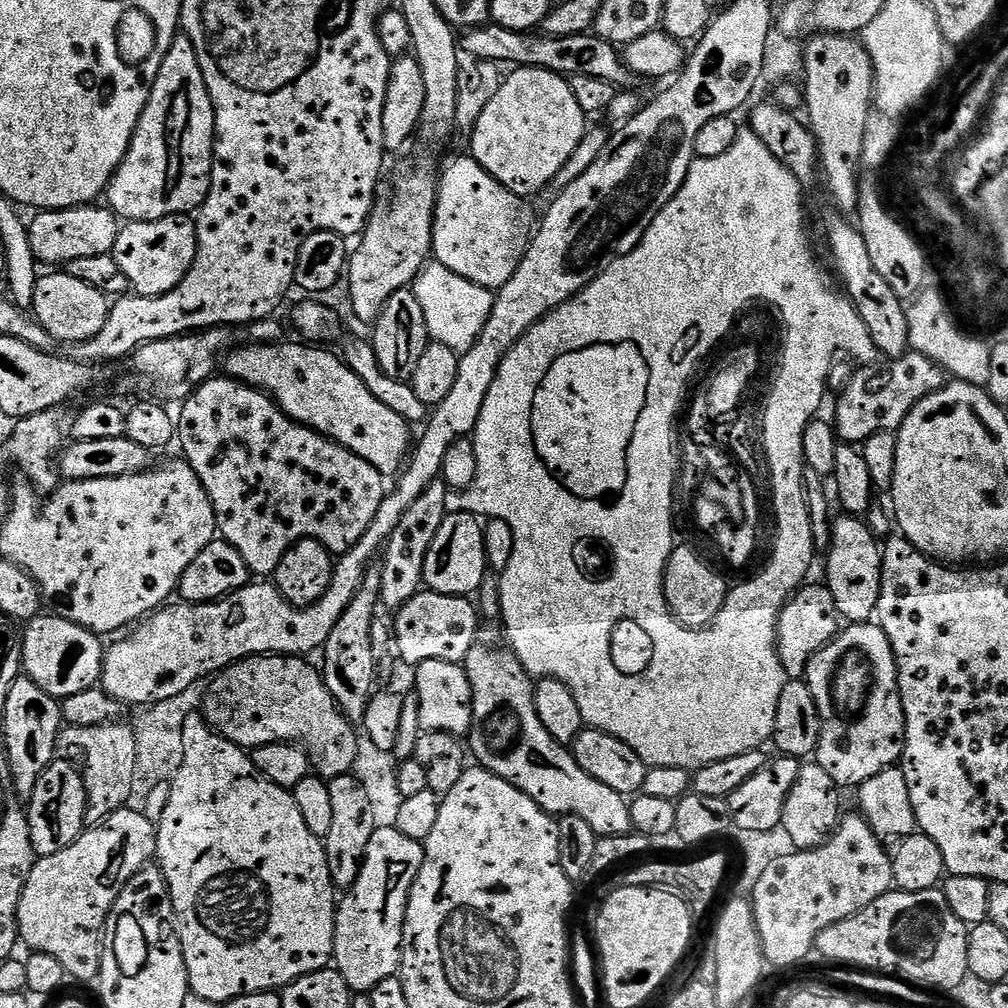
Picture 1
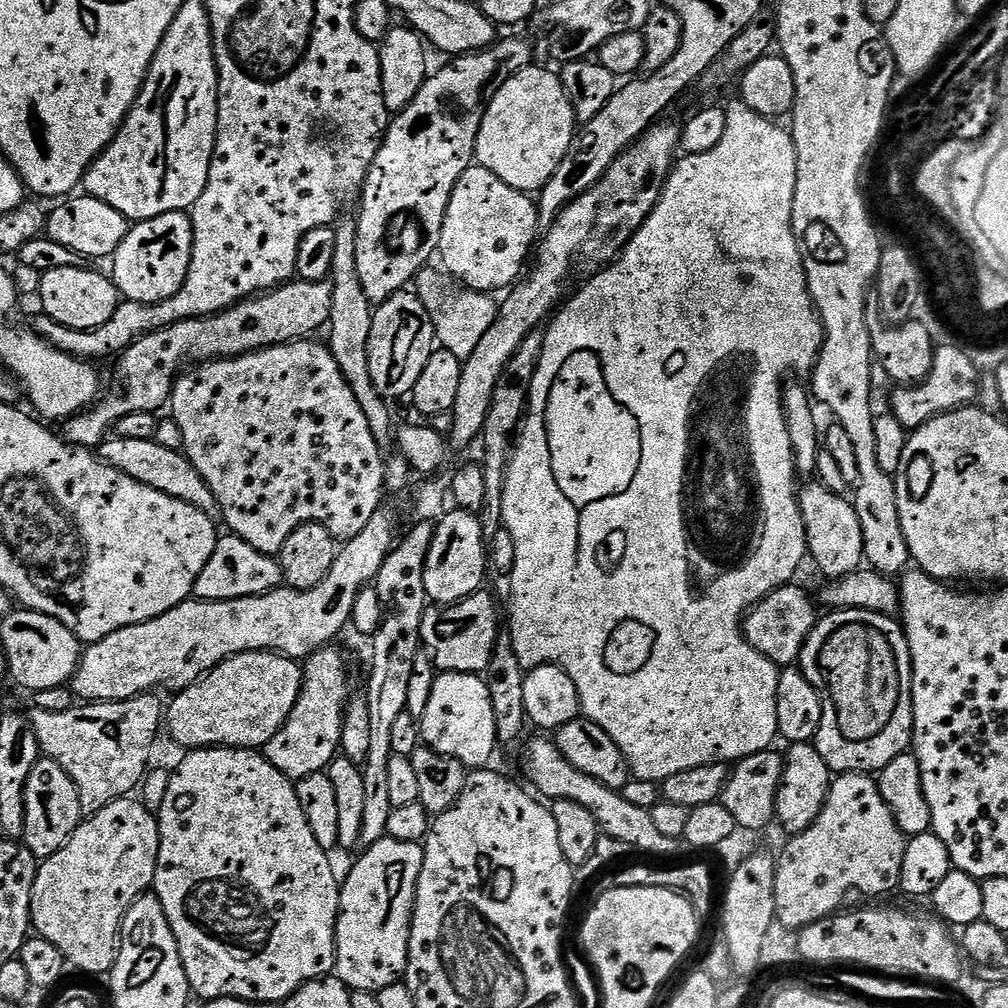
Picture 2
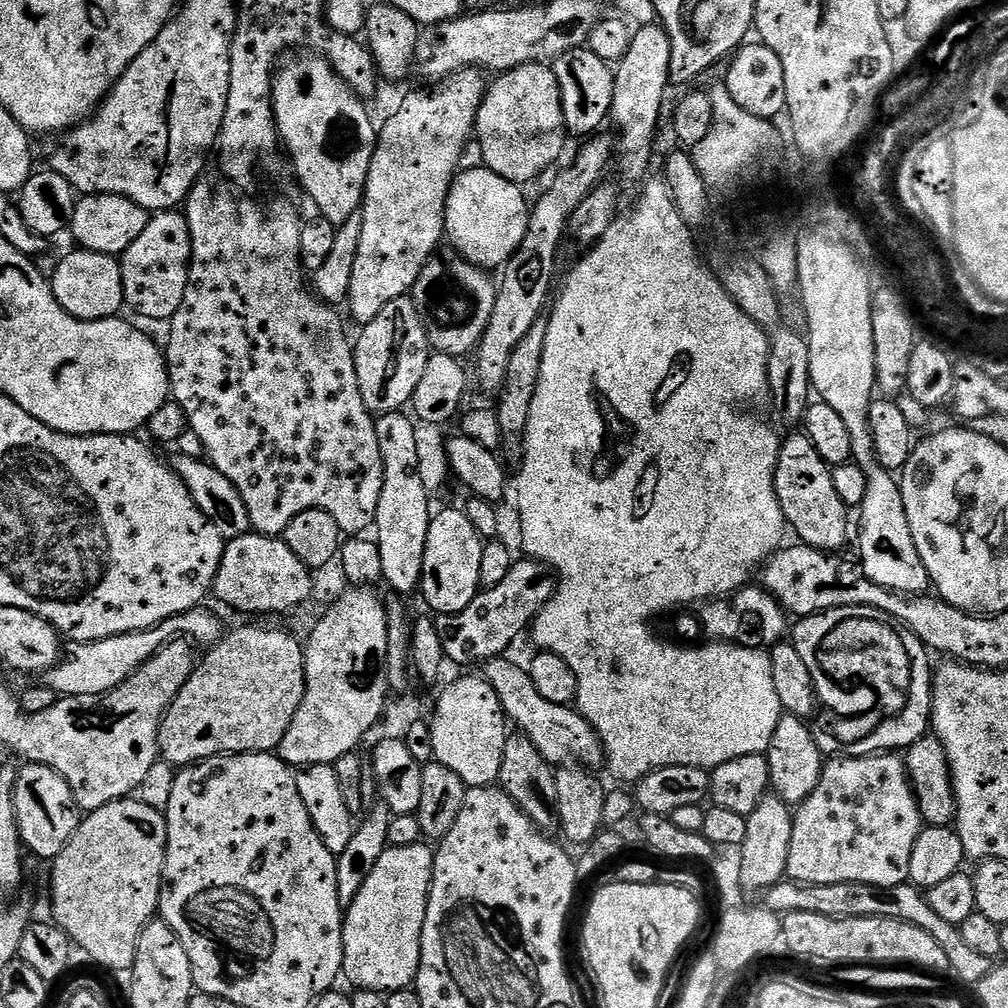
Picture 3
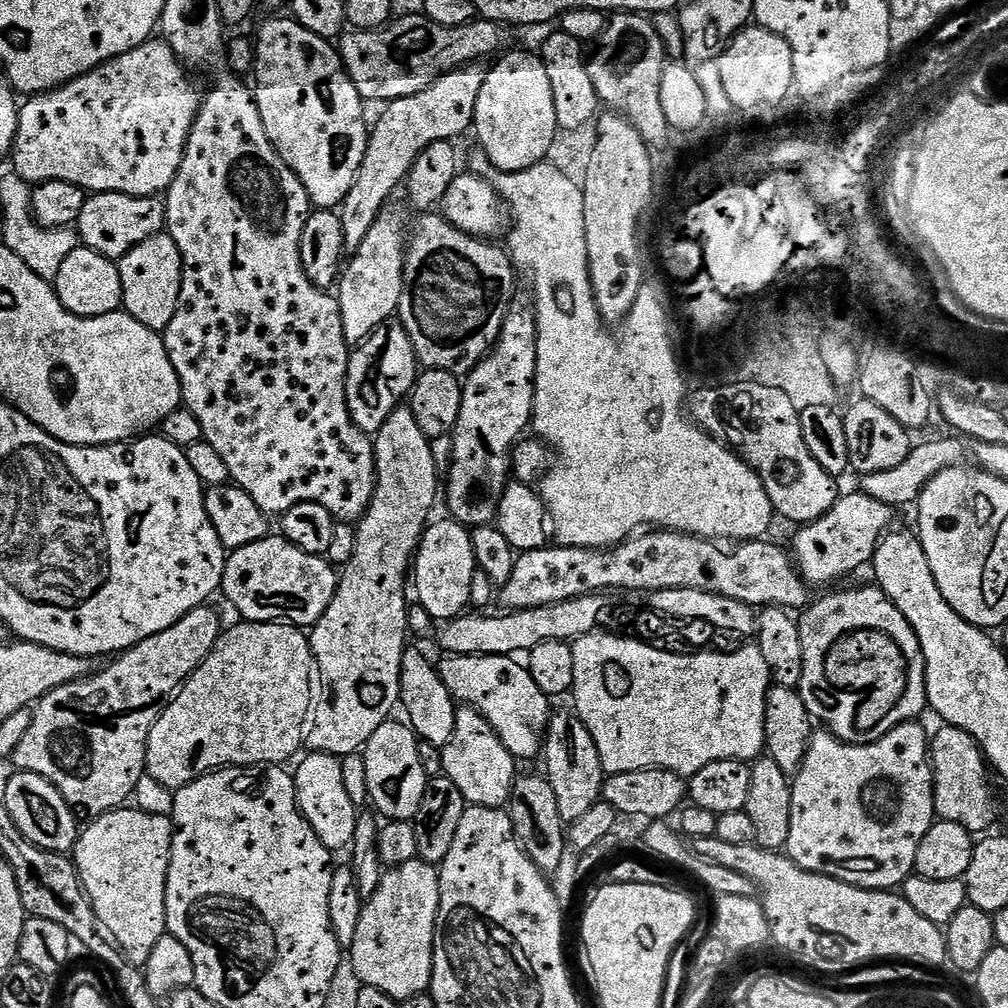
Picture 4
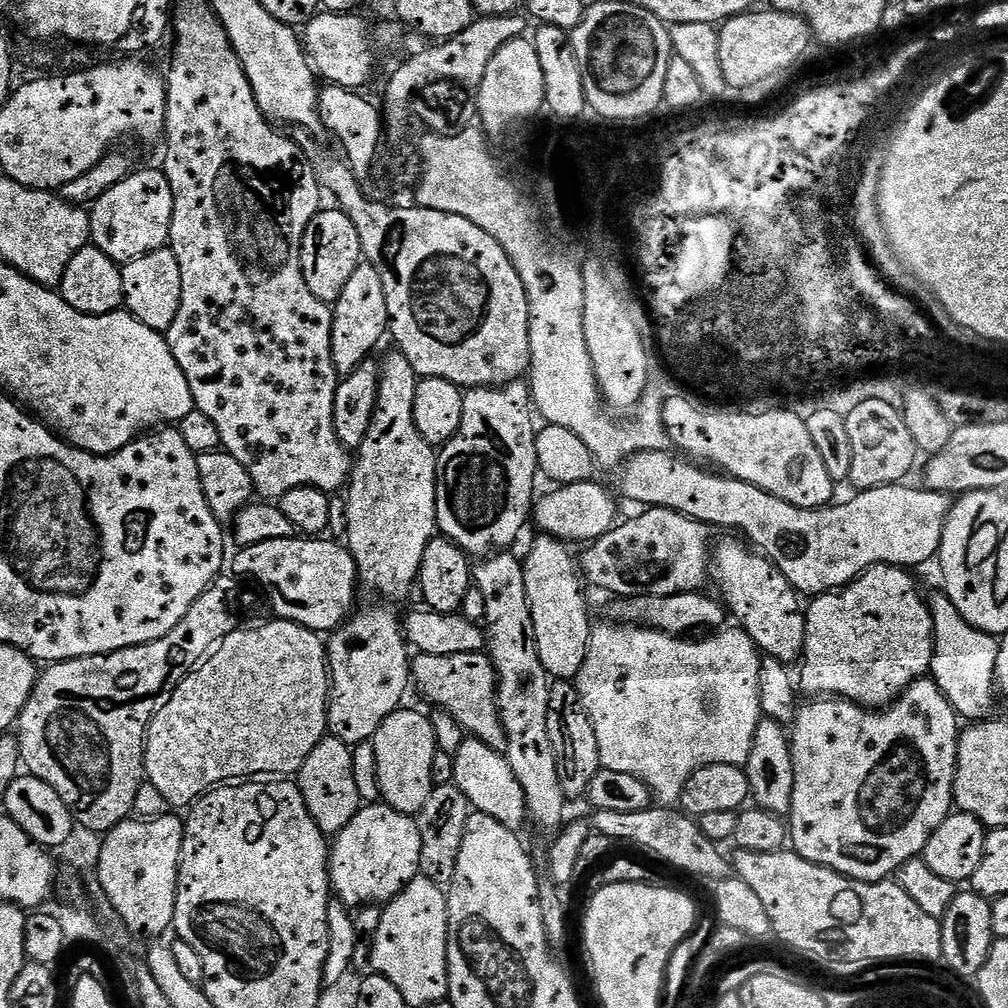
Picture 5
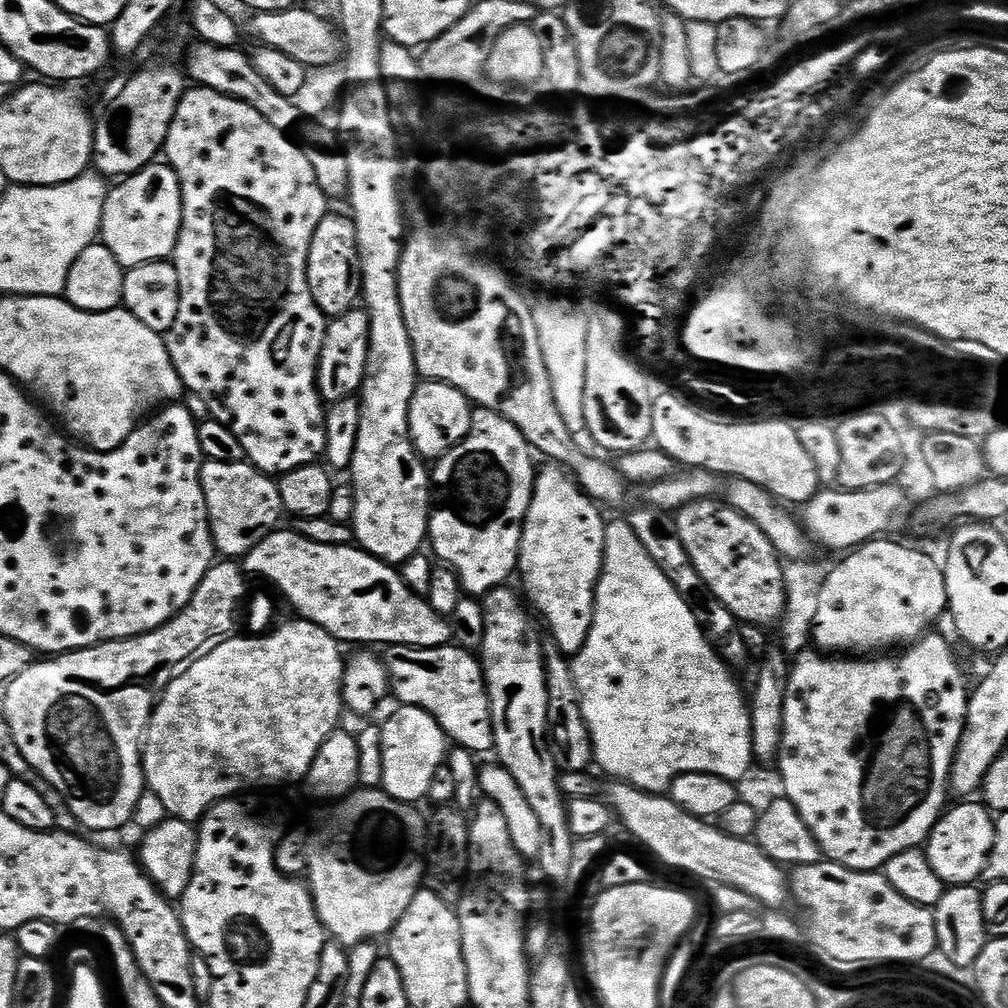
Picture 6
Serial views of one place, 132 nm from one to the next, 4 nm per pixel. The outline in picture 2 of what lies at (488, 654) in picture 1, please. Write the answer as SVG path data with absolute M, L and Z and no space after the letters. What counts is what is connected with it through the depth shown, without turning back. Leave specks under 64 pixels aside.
M551 739L530 740L527 741L528 749L524 752L524 772L533 784L531 787L541 797L549 796L544 798L552 802L569 800L571 804L586 806L586 810L594 814L603 835L618 838L618 842L626 842L626 846L630 846L637 853L649 852L652 856L664 856L678 847L677 841L671 840L654 826L654 818L649 809L634 806L623 797L620 790L606 786L590 778L590 774L582 774L582 770L570 766L570 762L566 762L566 758Z

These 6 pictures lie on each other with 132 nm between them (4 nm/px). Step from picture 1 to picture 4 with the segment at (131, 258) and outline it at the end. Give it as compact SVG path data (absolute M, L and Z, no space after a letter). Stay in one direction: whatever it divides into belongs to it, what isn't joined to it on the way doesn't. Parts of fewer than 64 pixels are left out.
M167 231L146 238L138 246L134 246L118 261L122 278L123 311L133 316L142 326L163 333L170 326L174 314L178 310L178 302L182 294L182 254L178 250L178 242L168 235Z

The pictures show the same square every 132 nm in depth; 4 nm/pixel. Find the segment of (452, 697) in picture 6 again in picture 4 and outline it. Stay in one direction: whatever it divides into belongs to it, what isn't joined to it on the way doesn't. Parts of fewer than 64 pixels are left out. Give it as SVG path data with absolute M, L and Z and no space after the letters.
M449 655L444 659L448 660L439 661L438 669L454 700L477 708L517 761L532 760L535 756L537 759L541 755L554 708L548 705L551 704L550 697L538 690L538 682L534 682L527 667L511 656Z

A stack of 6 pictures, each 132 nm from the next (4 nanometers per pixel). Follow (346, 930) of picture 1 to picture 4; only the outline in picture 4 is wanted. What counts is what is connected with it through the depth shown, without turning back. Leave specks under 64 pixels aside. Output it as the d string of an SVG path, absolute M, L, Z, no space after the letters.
M422 859L402 862L383 873L380 885L369 900L364 901L363 914L358 918L358 930L350 949L350 959L363 987L382 990L398 1001L425 995L432 987L434 970L434 934L438 922L440 873L437 865Z

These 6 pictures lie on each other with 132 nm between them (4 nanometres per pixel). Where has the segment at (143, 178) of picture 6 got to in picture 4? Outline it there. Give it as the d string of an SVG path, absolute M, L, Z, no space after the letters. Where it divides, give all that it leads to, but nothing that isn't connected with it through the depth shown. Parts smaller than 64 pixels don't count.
M97 192L89 195L82 206L78 221L78 236L83 247L93 248L109 260L119 261L134 246L146 242L166 228L166 204L155 196L127 196L117 192Z

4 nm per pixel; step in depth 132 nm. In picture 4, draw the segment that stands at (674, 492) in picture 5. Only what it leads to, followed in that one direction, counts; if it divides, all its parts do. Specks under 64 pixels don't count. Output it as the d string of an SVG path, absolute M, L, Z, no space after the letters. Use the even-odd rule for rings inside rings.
M862 490L841 495L825 516L803 525L796 536L794 559L801 576L810 586L832 584L860 567L871 565L876 548L893 527L894 509L870 498ZM892 524L892 525L891 525Z

